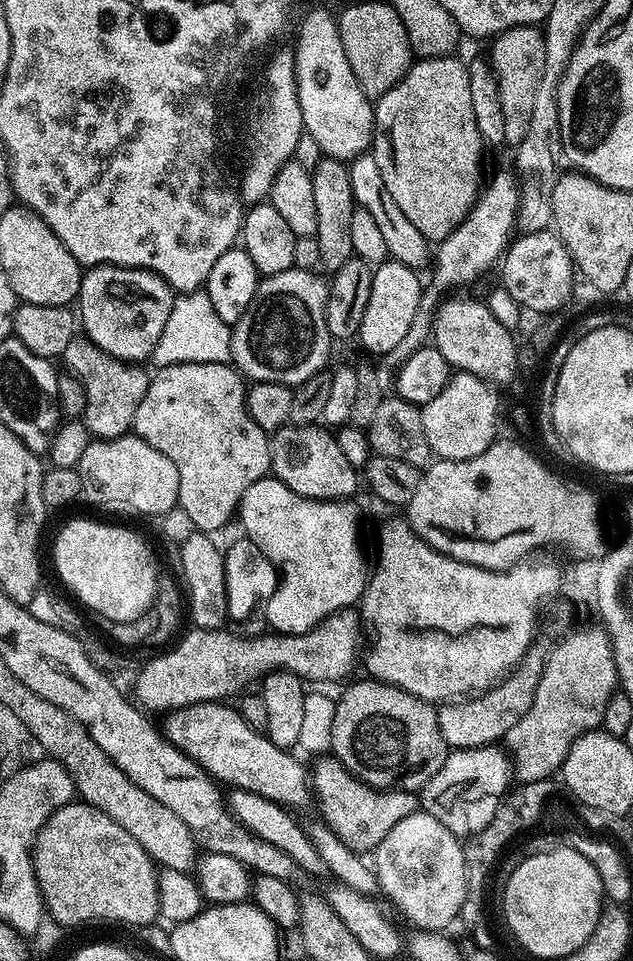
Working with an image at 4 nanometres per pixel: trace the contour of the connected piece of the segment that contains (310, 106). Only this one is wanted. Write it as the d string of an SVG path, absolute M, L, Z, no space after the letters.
M316 8L301 22L300 28L300 53L294 56L294 67L304 131L314 138L314 142L318 142L321 153L327 159L351 162L356 157L365 155L372 147L372 133L376 130L373 101L362 90L358 78L354 78L354 70L350 70L346 50L342 50L337 17L331 16L324 8Z

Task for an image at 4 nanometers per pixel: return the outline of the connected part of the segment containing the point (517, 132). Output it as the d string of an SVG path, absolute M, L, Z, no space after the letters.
M520 24L516 28L501 32L491 41L491 44L490 63L496 71L496 81L502 98L502 115L506 129L504 144L519 146L522 138L526 138L530 118L534 115L534 101L538 95L538 86L542 86L542 74L546 62L544 33L539 27Z

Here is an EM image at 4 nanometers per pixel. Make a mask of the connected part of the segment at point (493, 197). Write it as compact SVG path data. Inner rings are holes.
M500 172L492 181L489 179L475 206L468 211L467 218L446 239L439 241L437 248L440 249L437 252L435 249L434 267L431 269L434 287L460 288L504 254L514 234L519 207L518 188L512 182L513 173L509 172Z

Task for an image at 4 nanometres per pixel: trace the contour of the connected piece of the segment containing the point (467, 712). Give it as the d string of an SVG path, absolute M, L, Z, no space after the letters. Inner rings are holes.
M529 654L499 683L483 694L476 694L459 702L441 703L438 708L438 726L449 749L482 748L503 741L510 726L514 726L514 722L518 722L518 718L522 718L526 710L530 710L540 675L544 673L544 662L543 655Z

